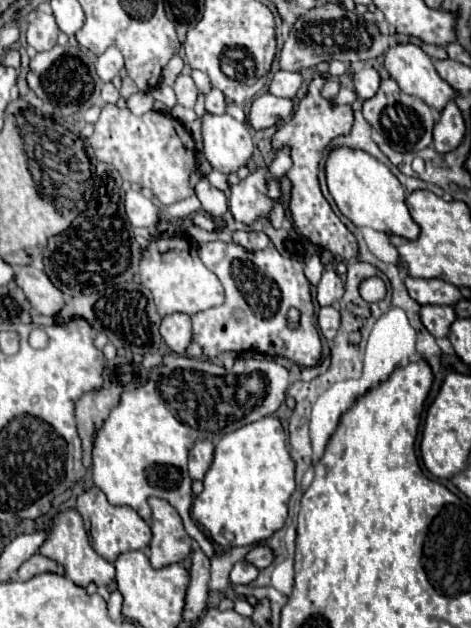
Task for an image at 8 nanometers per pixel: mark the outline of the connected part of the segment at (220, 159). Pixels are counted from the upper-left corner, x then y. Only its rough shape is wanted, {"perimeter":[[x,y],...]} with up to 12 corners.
{"perimeter":[[203,115],[203,153],[237,173],[255,151],[249,125]]}

